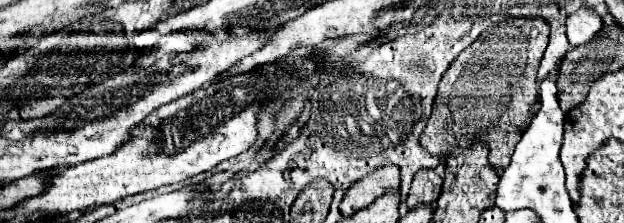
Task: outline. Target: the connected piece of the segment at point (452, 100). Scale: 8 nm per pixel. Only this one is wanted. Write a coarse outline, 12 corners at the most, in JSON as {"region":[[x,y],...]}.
{"region":[[548,23],[490,25],[446,69],[420,147],[508,167]]}

